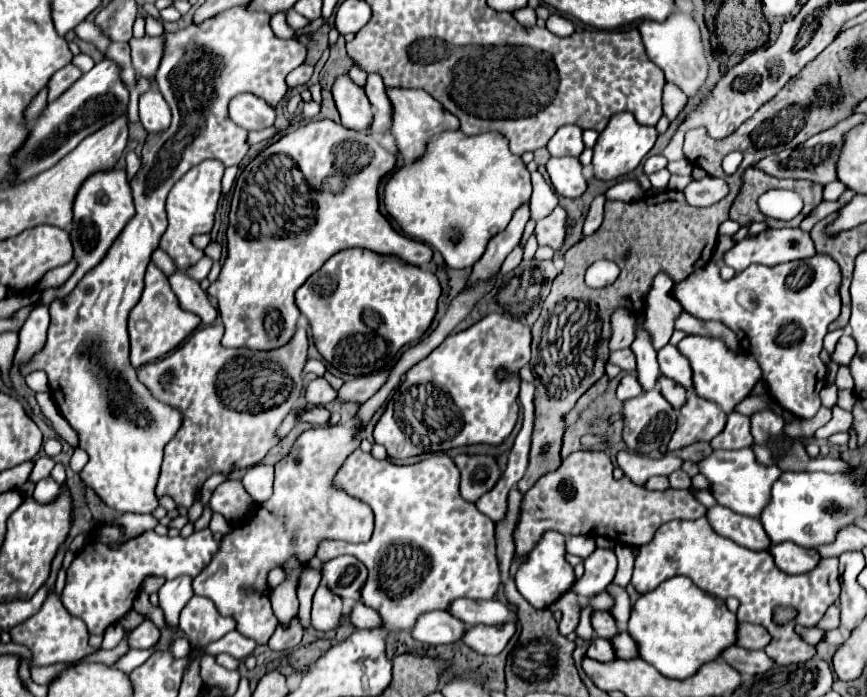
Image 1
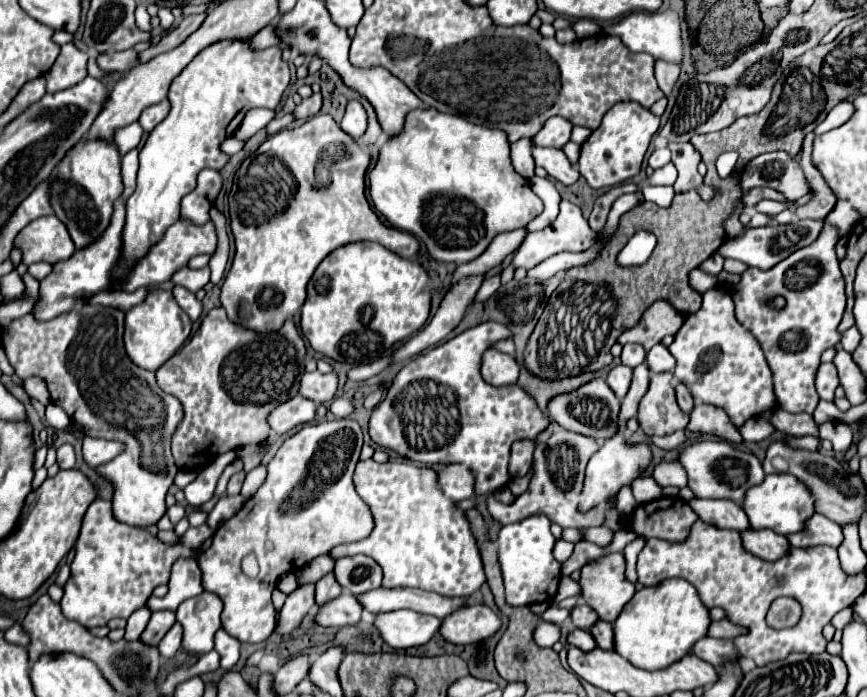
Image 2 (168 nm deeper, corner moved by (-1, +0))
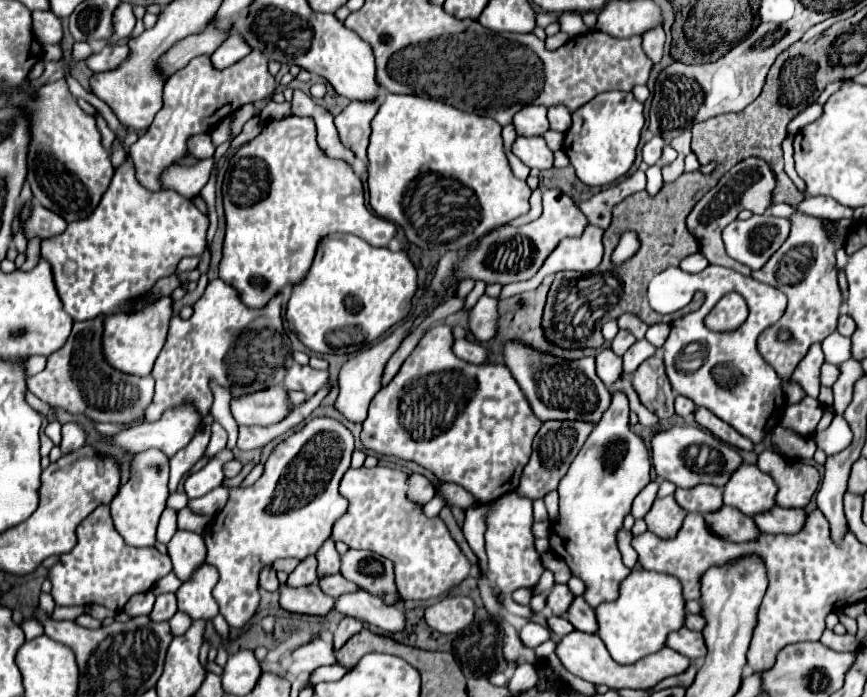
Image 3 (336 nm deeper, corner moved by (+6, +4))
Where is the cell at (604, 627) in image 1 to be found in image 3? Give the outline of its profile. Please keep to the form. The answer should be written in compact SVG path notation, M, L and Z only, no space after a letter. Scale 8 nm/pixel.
M554 584L554 588L548 594L548 606L554 616L566 616L572 600L574 600L574 594L564 584Z

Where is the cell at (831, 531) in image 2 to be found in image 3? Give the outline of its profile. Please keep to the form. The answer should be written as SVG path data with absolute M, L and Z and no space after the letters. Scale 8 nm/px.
M774 508L774 512L762 512L762 516L756 516L754 522L758 524L760 532L766 534L798 534L806 524L806 510L794 508Z

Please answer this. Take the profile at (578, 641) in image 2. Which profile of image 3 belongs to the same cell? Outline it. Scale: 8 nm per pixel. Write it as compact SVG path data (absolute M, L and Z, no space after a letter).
M550 616L548 618L548 626L558 636L566 636L566 634L570 634L574 630L574 626L566 618L560 618L560 616Z

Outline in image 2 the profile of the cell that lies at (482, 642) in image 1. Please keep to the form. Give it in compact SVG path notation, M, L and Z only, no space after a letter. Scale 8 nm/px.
M485 604L465 606L441 620L439 634L453 644L475 644L493 636L501 626L499 616Z

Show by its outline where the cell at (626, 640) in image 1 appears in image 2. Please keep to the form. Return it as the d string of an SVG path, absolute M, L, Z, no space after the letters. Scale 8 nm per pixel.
M597 620L597 624L593 624L593 630L589 630L595 644L603 650L613 650L613 626L605 624L603 620Z

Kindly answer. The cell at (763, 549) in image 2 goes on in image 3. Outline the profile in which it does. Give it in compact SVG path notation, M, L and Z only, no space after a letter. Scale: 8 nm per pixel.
M724 506L722 512L706 514L706 522L718 536L722 536L730 542L736 542L736 544L758 540L758 536L760 536L760 530L758 530L754 518L746 516L742 512L736 512L730 506Z

